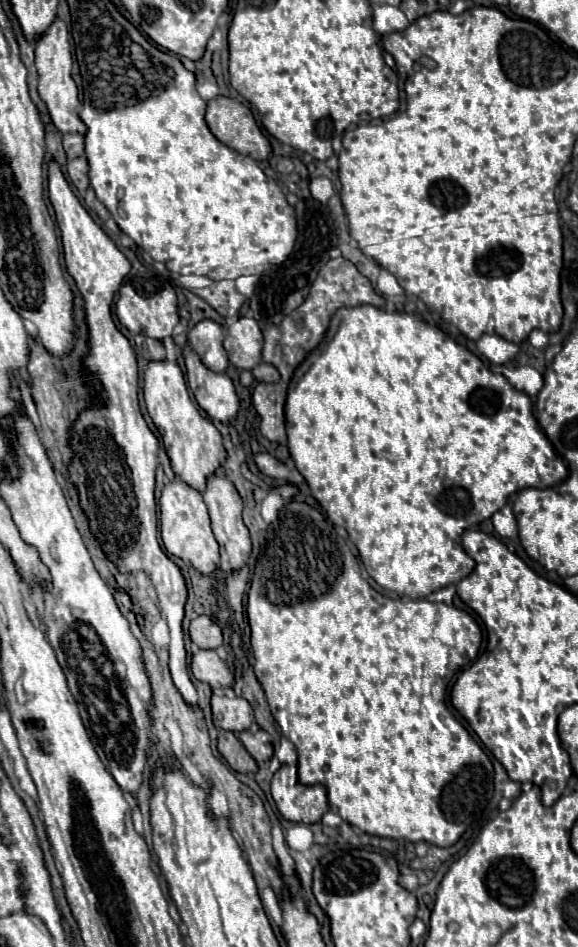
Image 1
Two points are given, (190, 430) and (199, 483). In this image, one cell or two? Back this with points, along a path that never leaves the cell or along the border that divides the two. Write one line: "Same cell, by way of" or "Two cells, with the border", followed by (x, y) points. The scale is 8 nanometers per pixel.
Same cell, by way of (191, 457)

